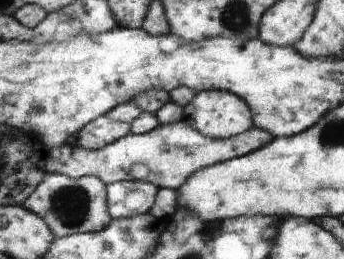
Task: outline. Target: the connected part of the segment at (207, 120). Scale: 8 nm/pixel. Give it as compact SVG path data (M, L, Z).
M221 90L196 92L192 101L183 108L183 121L210 138L234 138L254 127L249 105L233 92Z

